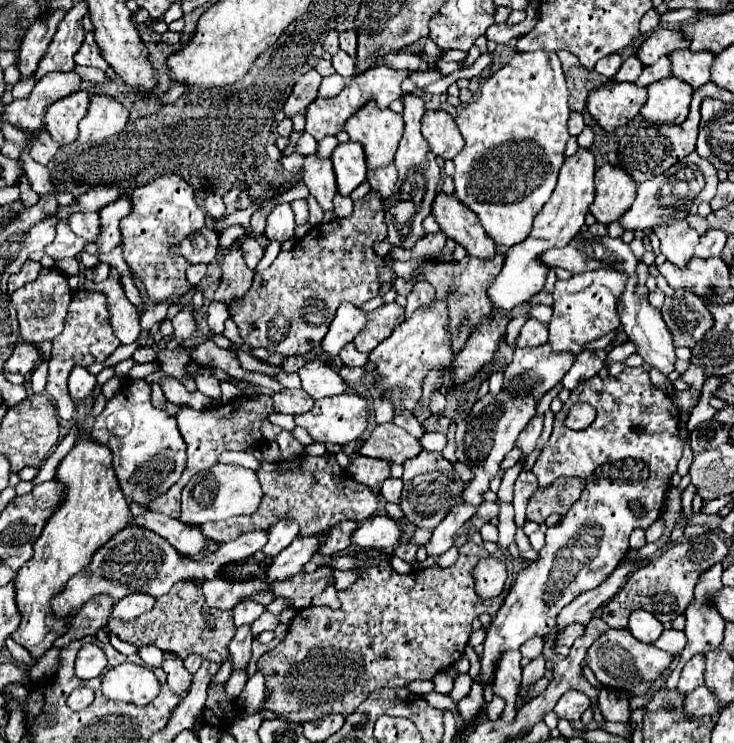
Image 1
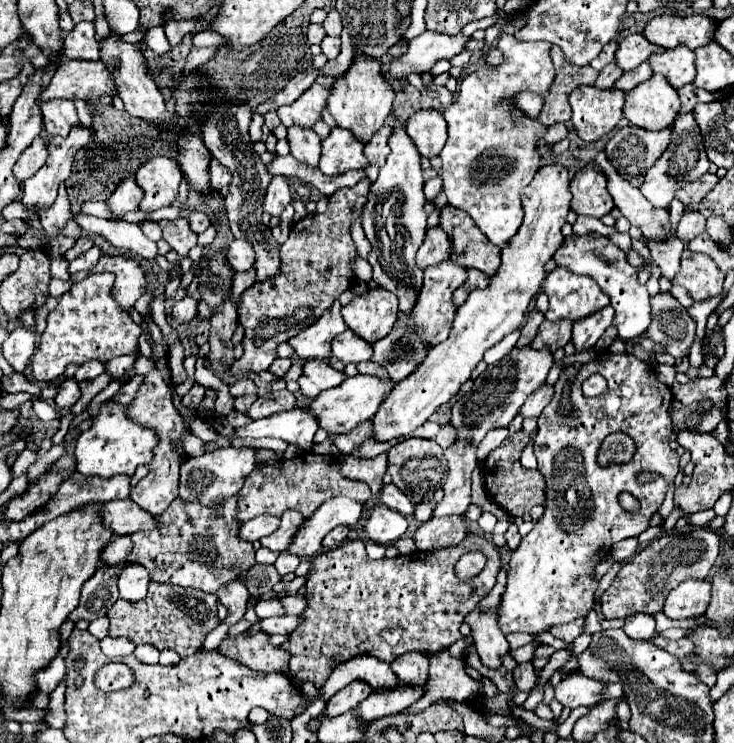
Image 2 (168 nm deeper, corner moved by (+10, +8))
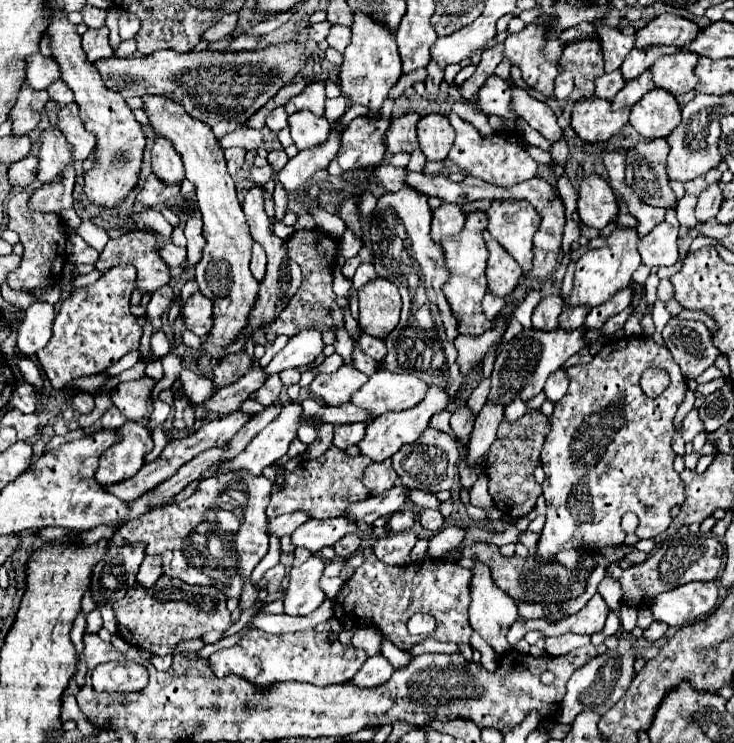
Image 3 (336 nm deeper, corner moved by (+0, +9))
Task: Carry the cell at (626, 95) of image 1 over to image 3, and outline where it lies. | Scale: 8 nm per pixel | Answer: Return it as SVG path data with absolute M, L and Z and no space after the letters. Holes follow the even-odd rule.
M601 97L579 99L573 107L571 127L585 143L603 143L617 135L629 121L631 109L613 111Z

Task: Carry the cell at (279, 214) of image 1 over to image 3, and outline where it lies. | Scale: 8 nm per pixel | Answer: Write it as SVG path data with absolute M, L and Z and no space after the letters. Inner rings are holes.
M331 131L325 145L299 151L293 159L289 159L287 165L279 171L279 183L285 187L287 193L291 193L291 195L299 193L303 183L307 183L307 179L315 171L325 169L329 165L329 161L335 157L337 149L339 149L339 133Z

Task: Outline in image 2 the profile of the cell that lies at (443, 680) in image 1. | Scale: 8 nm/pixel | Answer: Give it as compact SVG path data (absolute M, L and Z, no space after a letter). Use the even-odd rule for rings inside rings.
M409 652L391 664L391 670L401 682L425 682L429 676L429 658L421 652Z

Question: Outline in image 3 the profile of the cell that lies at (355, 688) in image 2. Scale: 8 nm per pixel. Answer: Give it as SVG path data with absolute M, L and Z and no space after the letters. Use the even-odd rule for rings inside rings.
M377 655L377 657L369 657L361 665L359 673L355 673L351 683L355 683L361 689L373 689L383 685L391 677L391 673L393 673L393 667L387 663L387 659L383 655Z

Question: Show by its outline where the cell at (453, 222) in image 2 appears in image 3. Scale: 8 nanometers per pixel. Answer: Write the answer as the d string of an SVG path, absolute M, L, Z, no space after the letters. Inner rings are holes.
M487 233L487 249L489 249L489 259L487 259L487 281L489 281L489 291L495 297L507 297L523 277L523 271L519 265L515 265L515 259L505 253L505 249Z

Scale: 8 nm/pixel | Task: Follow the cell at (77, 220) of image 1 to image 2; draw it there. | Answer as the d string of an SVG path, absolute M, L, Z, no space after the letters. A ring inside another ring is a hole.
M81 214L73 218L79 228L83 228L85 234L93 236L99 234L105 240L109 240L115 248L123 248L135 256L141 256L145 260L155 260L157 258L157 244L151 242L137 224L129 224L123 220L101 220L95 216Z

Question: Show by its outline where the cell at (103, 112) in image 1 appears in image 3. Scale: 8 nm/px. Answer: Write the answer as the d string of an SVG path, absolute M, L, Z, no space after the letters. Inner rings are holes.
M45 129L41 133L41 151L39 151L39 167L37 167L37 179L41 183L51 183L55 181L55 177L59 177L59 173L67 167L73 165L75 159L71 155L71 145L63 143L63 133L59 129Z

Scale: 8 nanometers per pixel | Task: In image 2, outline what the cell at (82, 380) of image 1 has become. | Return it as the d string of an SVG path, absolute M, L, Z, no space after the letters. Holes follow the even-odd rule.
M67 378L65 382L59 384L59 392L55 396L55 404L59 408L71 408L79 398L81 398L81 390L79 390L77 380Z

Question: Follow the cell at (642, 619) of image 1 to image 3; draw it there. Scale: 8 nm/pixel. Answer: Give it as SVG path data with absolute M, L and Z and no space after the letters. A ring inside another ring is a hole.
M653 621L653 623L643 631L643 637L645 637L647 641L659 641L667 631L669 631L669 625L663 625L661 621Z

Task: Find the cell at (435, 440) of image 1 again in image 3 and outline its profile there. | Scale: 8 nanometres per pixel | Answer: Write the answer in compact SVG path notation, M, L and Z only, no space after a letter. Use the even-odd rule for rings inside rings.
M441 411L441 413L437 413L437 415L429 421L429 427L439 429L439 431L447 431L447 433L451 433L449 419L451 419L451 413L449 413L449 411Z

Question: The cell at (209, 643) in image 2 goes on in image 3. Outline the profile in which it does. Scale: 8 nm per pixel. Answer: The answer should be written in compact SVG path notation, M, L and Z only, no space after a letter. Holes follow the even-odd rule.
M246 579L243 585L243 591L240 596L239 607L241 611L252 607L258 600L258 593L251 584L250 579Z

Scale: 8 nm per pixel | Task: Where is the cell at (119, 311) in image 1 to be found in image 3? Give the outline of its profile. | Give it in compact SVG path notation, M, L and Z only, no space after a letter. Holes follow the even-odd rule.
M129 231L117 239L109 239L105 249L95 263L97 271L107 271L107 267L131 263L137 269L135 287L141 293L153 293L169 283L169 269L157 253L157 241L147 231Z

